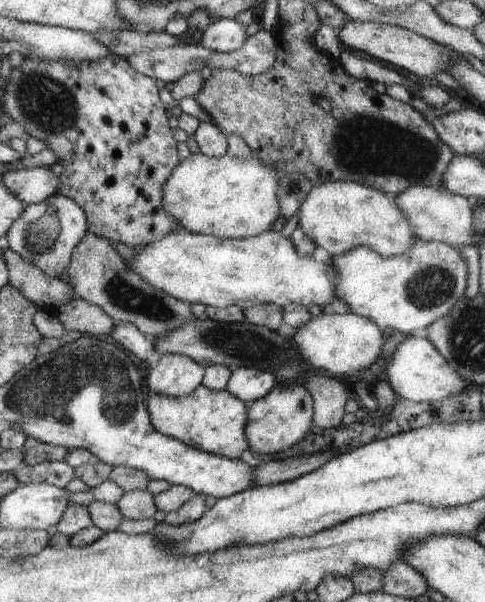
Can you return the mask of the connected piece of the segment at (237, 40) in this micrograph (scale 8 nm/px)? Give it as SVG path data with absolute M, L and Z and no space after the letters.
M219 18L203 31L199 45L221 53L238 50L248 38L247 28L235 19Z

